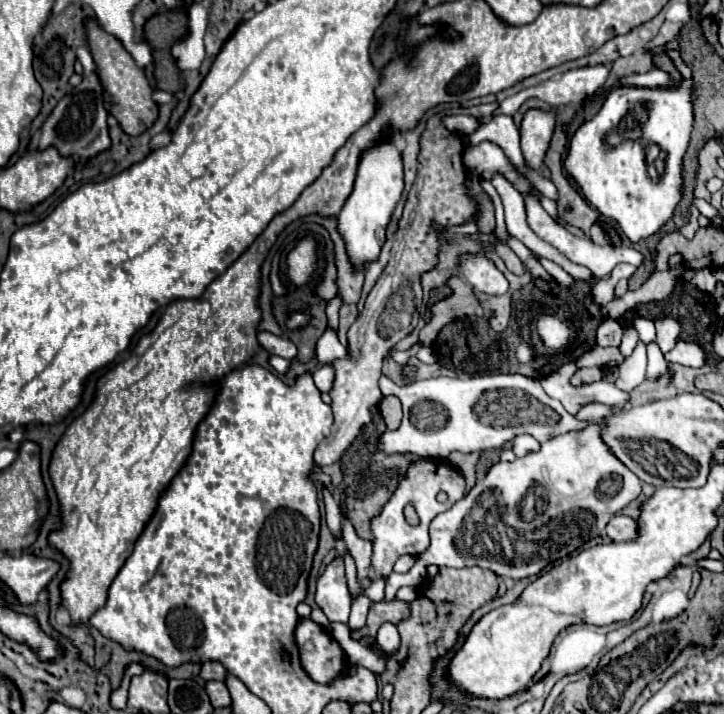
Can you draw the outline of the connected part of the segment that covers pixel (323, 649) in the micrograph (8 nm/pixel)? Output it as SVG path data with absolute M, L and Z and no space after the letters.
M300 619L294 629L294 641L300 651L300 663L312 681L330 685L342 675L346 653L322 625L312 619Z

